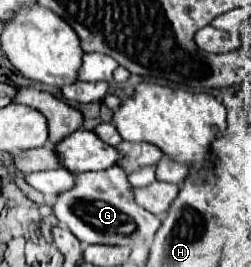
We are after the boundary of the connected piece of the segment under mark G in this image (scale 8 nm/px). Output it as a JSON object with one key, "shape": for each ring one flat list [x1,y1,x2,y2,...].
{"shape":[[108,168,102,172,82,172,76,176,76,186,56,198,56,218,86,244,110,244,110,246,134,246,146,244,160,228,160,220,134,202,132,186,126,180,122,168]]}

